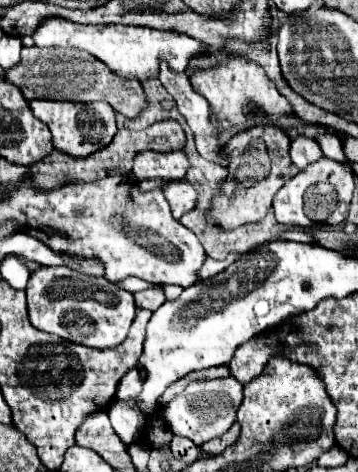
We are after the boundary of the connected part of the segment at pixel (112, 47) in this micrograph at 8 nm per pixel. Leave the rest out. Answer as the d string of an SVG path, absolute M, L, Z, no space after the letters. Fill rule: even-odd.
M58 16L44 18L38 28L32 32L34 44L40 48L80 48L102 60L108 68L118 72L120 76L134 76L138 80L148 80L152 76L158 76L160 60L166 60L168 66L174 72L184 72L188 66L188 60L196 54L206 52L206 46L186 34L180 32L164 32L164 30L152 30L152 28L140 28L140 26L90 26L90 24L78 24L70 22Z

